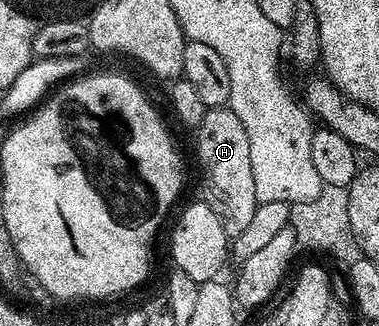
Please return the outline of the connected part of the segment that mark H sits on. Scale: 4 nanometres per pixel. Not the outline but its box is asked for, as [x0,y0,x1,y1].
[194,105,257,237]

